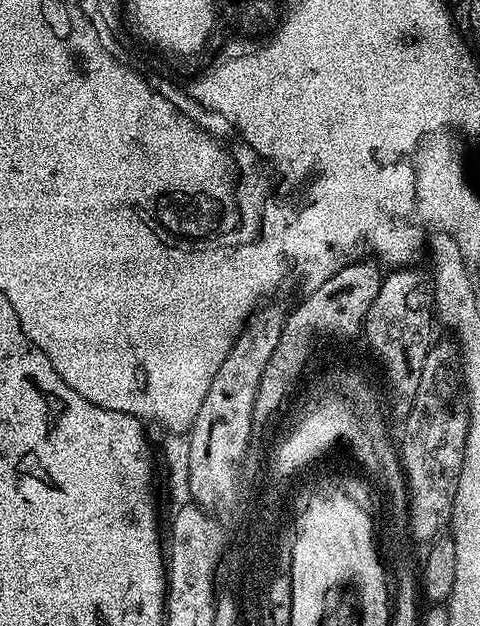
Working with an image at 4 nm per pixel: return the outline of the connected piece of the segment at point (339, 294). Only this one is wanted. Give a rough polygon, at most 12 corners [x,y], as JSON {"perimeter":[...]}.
{"perimeter":[[374,259],[346,264],[286,313],[256,421],[290,398],[326,340],[360,339],[381,290]]}

